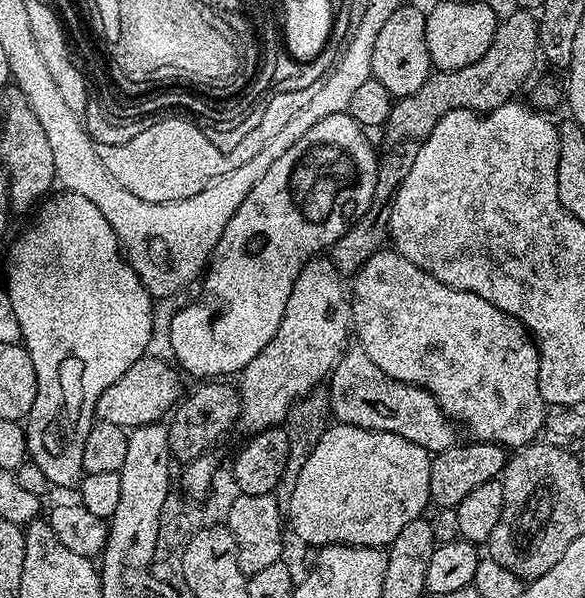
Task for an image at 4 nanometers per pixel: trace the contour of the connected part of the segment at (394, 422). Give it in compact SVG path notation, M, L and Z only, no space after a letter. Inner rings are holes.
M358 344L344 350L339 358L339 363L335 365L335 369L329 375L329 391L330 413L336 423L345 426L360 426L366 430L393 432L397 436L425 448L432 455L440 454L442 450L456 445L456 427L451 419L443 413L443 409L439 407L434 396L429 391L421 389L420 386L408 386L407 383L393 380L385 372L381 372L381 368L377 368L377 364L373 364L373 360L369 360L367 353Z

